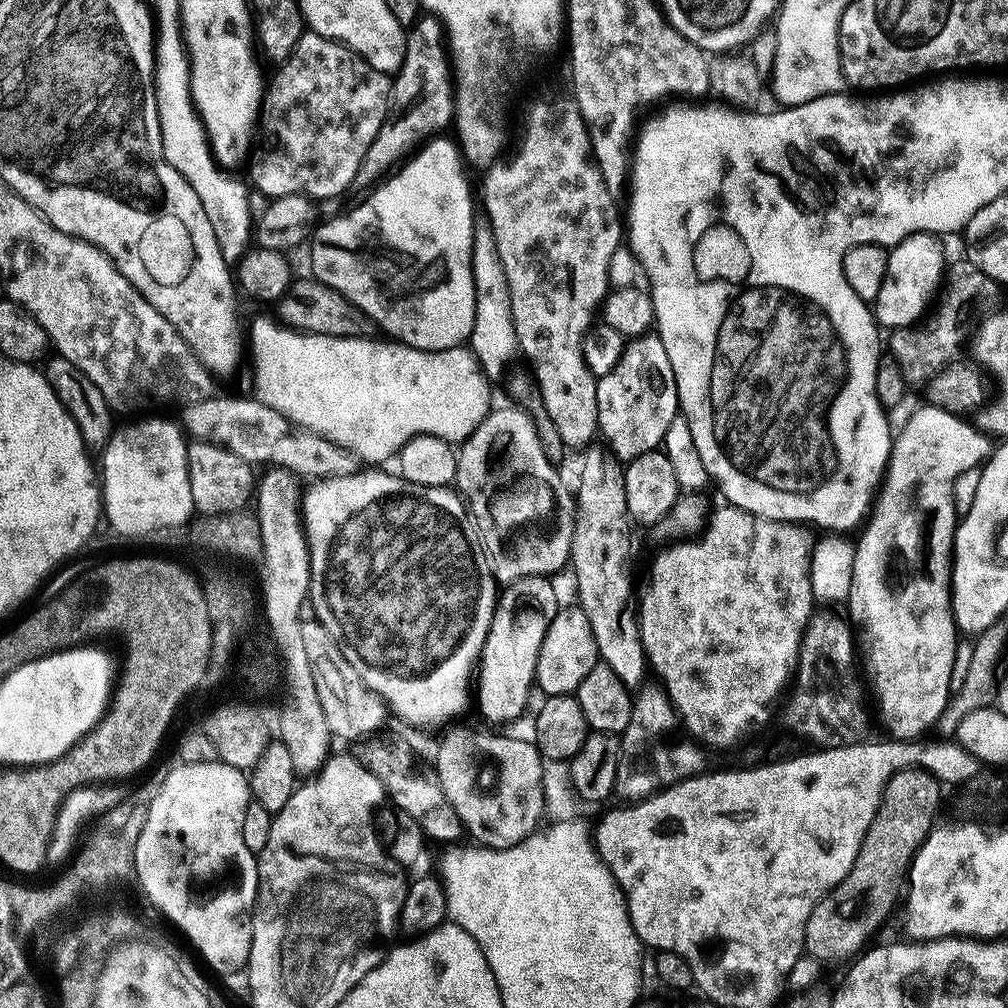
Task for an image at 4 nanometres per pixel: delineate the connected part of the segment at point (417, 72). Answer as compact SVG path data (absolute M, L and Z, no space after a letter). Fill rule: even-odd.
M424 14L415 25L414 31L420 35L420 40L412 38L407 41L405 60L392 80L390 104L395 109L394 115L385 120L384 125L380 127L374 138L374 142L370 142L370 146L358 166L358 174L354 174L352 179L352 183L357 189L359 187L364 188L363 190L371 189L376 184L372 176L376 176L376 172L380 172L380 168L384 168L384 164L388 164L388 160L399 165L406 156L400 151L400 148L406 152L409 151L404 144L407 144L410 150L415 149L421 141L433 135L428 128L431 128L436 134L447 124L449 127L453 123L454 78L450 73L450 56L446 51L445 41L442 39L442 25L435 16Z

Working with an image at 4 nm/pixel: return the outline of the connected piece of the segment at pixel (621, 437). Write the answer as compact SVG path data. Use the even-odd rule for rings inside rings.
M633 335L623 345L614 368L596 381L598 430L608 438L606 442L612 455L621 462L657 451L680 407L670 354L666 354L666 346L662 346L659 335L648 335Z

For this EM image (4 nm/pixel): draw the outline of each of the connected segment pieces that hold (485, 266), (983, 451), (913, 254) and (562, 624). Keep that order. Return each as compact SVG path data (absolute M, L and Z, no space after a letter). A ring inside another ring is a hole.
M487 227L475 229L471 241L472 254L472 295L474 307L472 310L472 335L470 348L485 376L495 378L501 374L508 356L517 349L516 331L512 321L512 307L504 268L500 265L500 256L496 252L496 241L492 239Z
M925 403L924 408L912 412L908 421L900 428L900 433L895 433L892 442L892 453L888 455L888 467L884 470L882 483L878 489L878 495L870 508L870 515L863 525L864 533L860 541L855 541L854 562L852 563L852 585L846 597L848 603L847 615L853 621L864 627L864 652L868 655L868 676L872 679L872 688L876 691L876 700L880 703L880 712L884 715L884 724L889 728L891 735L897 740L915 741L930 724L938 721L943 714L950 699L951 667L954 666L956 646L958 643L958 629L956 618L952 615L952 562L954 559L954 545L956 543L956 526L958 515L955 508L955 498L952 491L955 488L956 479L964 471L971 468L980 468L983 460L988 456L989 437L974 427L966 424L957 413L948 412L944 408L935 408L930 403Z
M916 232L905 240L900 240L891 245L888 254L888 265L882 278L882 284L874 301L874 315L876 323L881 329L895 330L913 325L928 302L928 298L935 292L942 282L942 275L946 270L946 259L944 260L944 248L939 244L937 237L930 232Z
M579 606L557 607L536 655L535 687L541 688L545 697L575 693L582 678L586 678L586 674L594 670L596 663L598 653L594 634L584 611Z

